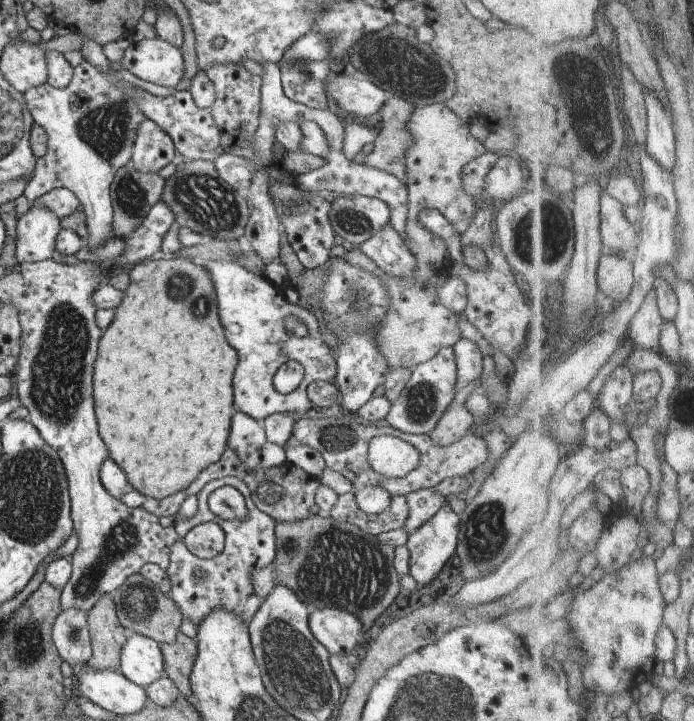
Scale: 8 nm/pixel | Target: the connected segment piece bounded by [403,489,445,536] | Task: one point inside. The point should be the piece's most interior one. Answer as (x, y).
(423, 504)

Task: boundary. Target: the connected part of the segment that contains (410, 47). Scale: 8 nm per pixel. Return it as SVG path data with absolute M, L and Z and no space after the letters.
M393 23L380 32L365 34L348 52L347 67L366 75L366 79L387 93L404 98L417 108L442 104L457 93L456 73L450 63L437 56L429 44L418 41L417 30Z

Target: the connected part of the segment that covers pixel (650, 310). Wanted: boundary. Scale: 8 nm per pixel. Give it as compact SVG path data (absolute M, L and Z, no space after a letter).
M654 288L632 322L630 336L632 343L638 347L661 350L665 323L659 304L658 289Z

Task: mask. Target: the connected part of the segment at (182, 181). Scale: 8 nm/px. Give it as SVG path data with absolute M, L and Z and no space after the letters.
M178 160L178 169L168 180L162 194L162 202L172 210L179 227L187 227L209 238L239 240L251 216L251 208L244 193L238 193L219 175L215 165L208 160Z

